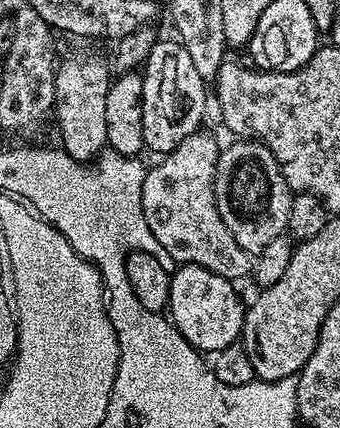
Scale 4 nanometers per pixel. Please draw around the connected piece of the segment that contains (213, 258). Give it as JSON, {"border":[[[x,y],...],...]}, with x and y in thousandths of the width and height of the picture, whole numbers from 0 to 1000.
{"border":[[[588,301],[544,320],[521,348],[488,355],[471,369],[479,374],[435,397],[415,442],[415,488],[426,498],[426,526],[438,526],[441,556],[459,558],[465,584],[497,591],[518,617],[591,619],[615,638],[706,657],[741,640],[744,605],[685,563],[685,544],[662,535],[662,516],[638,498],[632,397],[650,334],[603,306]]]}

